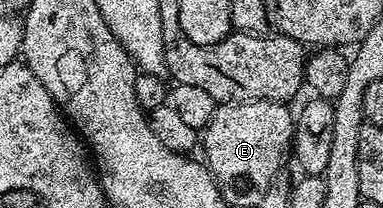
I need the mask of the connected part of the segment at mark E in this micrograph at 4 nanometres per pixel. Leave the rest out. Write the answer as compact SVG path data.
M232 101L222 103L215 108L205 129L201 130L202 149L206 152L205 164L215 178L223 182L239 177L242 181L251 181L258 191L268 189L279 180L282 164L292 149L294 140L295 114L289 113L287 106L281 101Z

